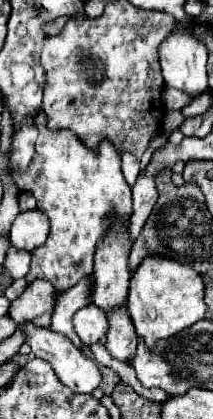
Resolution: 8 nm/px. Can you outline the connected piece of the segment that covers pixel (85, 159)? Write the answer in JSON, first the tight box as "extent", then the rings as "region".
{"extent":[17,114,133,290],"region":[[[45,114],[35,118],[39,138],[35,144],[35,158],[19,176],[17,188],[31,190],[37,208],[51,220],[51,232],[37,250],[31,252],[31,270],[27,280],[47,280],[55,290],[69,290],[81,278],[93,272],[93,256],[97,242],[109,232],[117,220],[127,222],[133,214],[131,188],[121,174],[121,158],[111,142],[101,142],[99,152],[87,148],[69,130],[49,130]]]}

